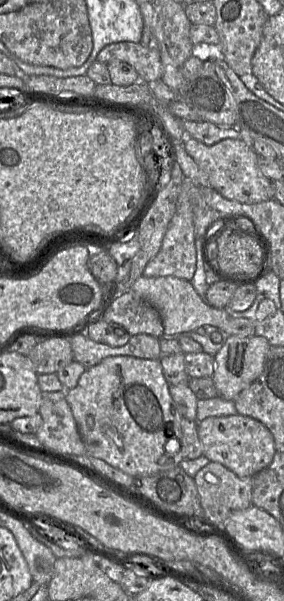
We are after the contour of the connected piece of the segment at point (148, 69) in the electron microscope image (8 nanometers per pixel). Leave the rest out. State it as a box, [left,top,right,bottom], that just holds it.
[97,42,163,83]

